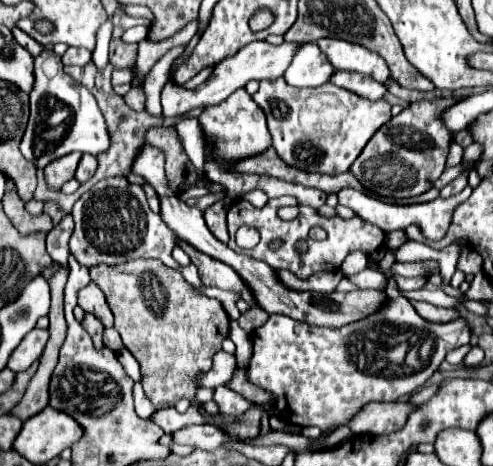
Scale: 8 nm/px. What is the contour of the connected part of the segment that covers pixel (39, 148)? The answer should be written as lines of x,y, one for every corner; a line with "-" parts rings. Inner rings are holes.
44,49
36,61
36,87
30,95
30,121
20,143
22,155
36,167
44,169
50,161
72,151
100,155
112,145
106,121
96,107
94,95
62,71
62,61
52,49

